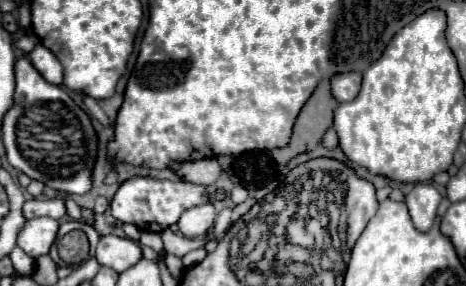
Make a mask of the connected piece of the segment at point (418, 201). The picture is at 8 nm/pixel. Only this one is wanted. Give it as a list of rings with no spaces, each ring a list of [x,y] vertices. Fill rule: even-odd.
[[[415,184],[415,188],[405,198],[411,222],[419,232],[431,230],[437,220],[437,208],[441,202],[441,194],[431,184]]]

